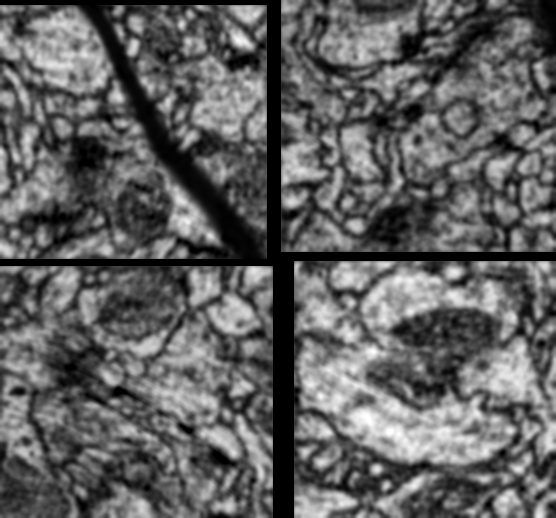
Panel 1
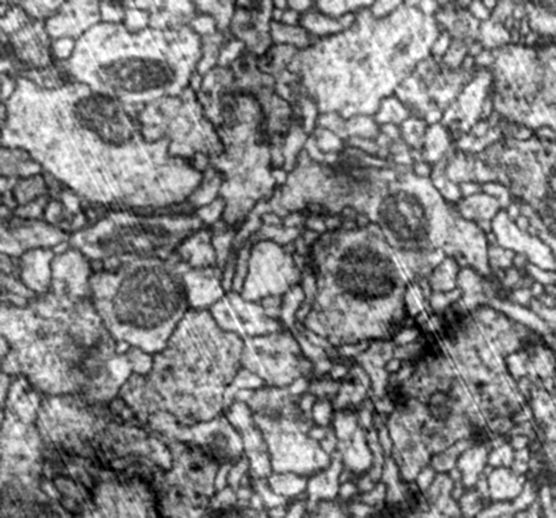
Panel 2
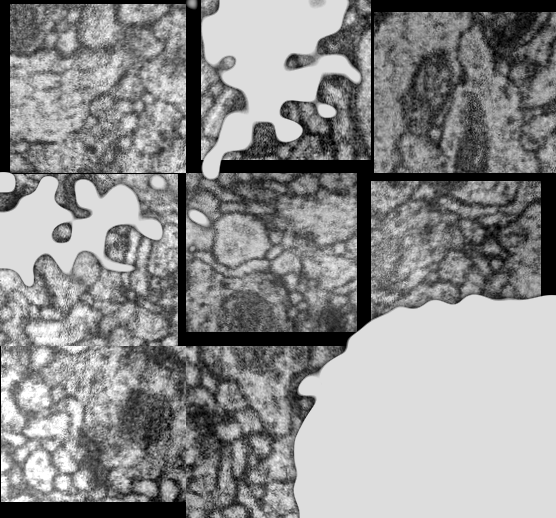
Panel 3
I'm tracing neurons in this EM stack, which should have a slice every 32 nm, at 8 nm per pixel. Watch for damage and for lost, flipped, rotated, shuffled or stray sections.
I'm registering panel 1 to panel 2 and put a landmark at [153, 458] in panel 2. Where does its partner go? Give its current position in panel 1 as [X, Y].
[157, 454]

